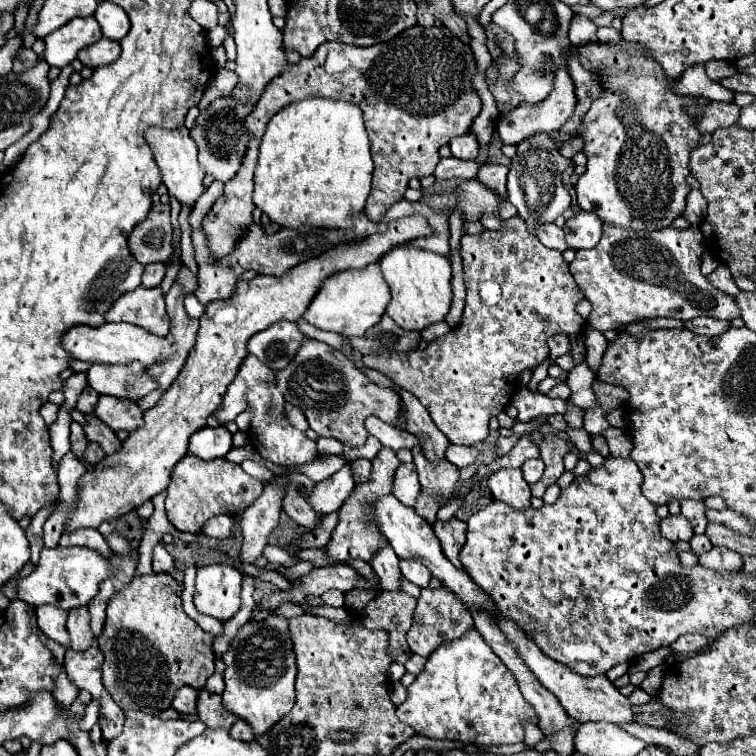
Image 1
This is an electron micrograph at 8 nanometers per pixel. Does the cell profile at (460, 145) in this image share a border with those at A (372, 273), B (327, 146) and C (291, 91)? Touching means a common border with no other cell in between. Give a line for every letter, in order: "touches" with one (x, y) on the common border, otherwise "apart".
A: apart
B: apart
C: touches (458, 135)

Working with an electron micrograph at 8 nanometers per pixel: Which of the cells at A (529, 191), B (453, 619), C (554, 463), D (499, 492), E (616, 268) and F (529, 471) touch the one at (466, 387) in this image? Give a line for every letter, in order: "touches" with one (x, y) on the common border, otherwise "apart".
A: touches (526, 225)
B: apart
C: apart
D: apart
E: touches (576, 282)
F: apart

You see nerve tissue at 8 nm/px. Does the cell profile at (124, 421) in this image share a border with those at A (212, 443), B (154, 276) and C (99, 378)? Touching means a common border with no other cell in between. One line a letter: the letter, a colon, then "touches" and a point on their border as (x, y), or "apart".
A: apart
B: apart
C: touches (120, 397)

